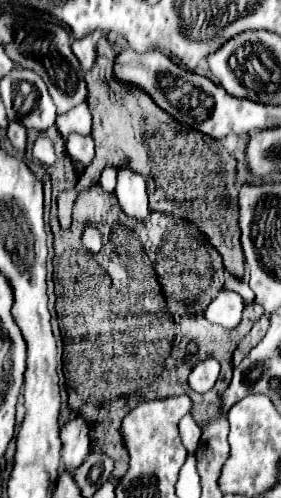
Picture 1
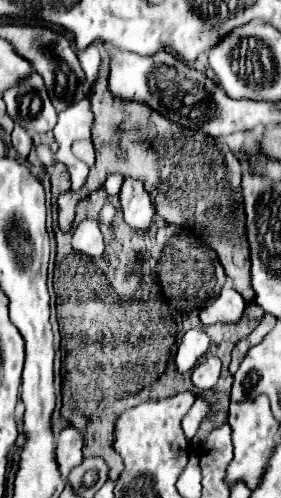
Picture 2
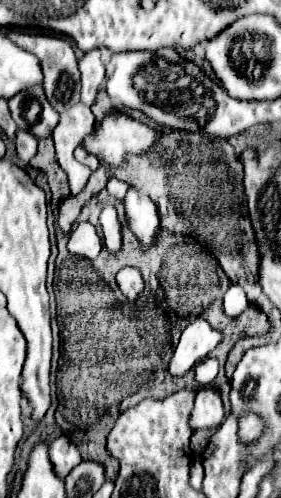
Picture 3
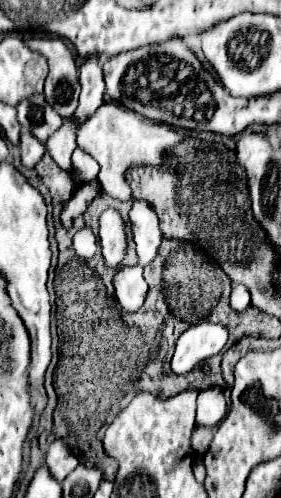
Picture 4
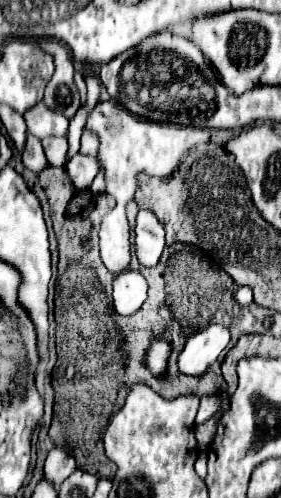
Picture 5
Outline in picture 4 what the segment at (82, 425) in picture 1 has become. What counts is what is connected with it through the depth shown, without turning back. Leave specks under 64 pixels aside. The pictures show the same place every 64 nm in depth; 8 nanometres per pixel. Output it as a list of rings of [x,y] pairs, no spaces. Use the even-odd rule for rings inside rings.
[[[54,440],[50,444],[48,456],[46,456],[46,466],[48,466],[50,474],[58,482],[62,482],[78,466],[78,458],[64,446],[62,440]]]

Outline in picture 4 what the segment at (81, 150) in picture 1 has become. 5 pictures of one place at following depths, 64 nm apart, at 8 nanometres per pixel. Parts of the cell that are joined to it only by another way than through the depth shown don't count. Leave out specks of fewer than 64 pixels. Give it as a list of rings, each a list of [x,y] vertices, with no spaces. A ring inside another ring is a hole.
[[[104,102],[96,112],[94,116],[90,116],[86,120],[86,124],[78,130],[78,146],[86,152],[76,152],[72,154],[72,174],[74,178],[80,182],[80,184],[86,184],[86,182],[92,182],[96,176],[98,176],[98,182],[102,186],[102,192],[110,194],[112,198],[118,198],[118,200],[132,200],[132,192],[130,192],[130,186],[126,182],[126,172],[128,168],[136,166],[136,164],[146,164],[146,166],[160,166],[164,164],[166,160],[166,152],[172,150],[176,144],[184,142],[190,138],[190,132],[188,134],[180,134],[176,128],[172,128],[170,124],[152,124],[154,120],[148,120],[124,106],[118,106],[118,104],[112,104],[112,102]],[[90,140],[104,140],[106,142],[98,142],[98,144],[88,144]],[[92,154],[92,156],[88,156]],[[100,170],[100,174],[98,174]]]

